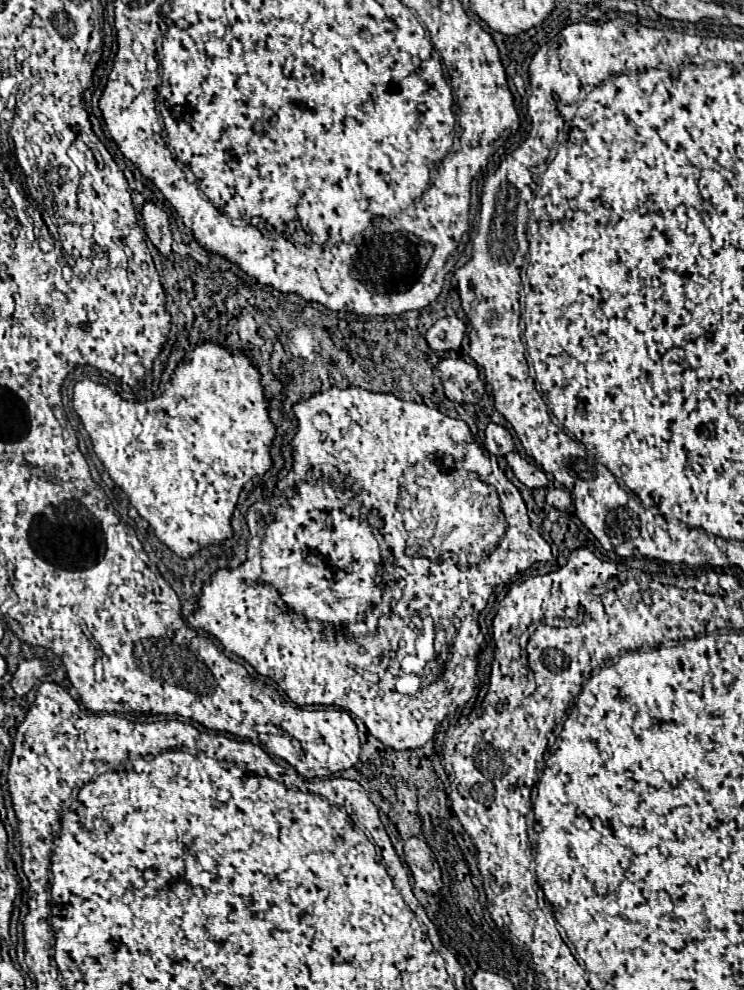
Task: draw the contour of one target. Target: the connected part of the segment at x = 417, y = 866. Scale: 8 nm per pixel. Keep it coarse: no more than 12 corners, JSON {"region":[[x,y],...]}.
{"region":[[420,838],[406,840],[414,884],[428,894],[442,888],[440,866]]}

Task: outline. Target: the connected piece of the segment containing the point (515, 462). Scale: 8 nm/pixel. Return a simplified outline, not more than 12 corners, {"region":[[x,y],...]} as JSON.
{"region":[[518,452],[506,456],[514,476],[528,488],[544,488],[546,474]]}

